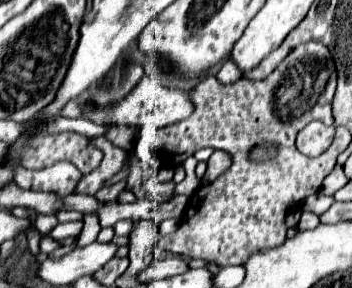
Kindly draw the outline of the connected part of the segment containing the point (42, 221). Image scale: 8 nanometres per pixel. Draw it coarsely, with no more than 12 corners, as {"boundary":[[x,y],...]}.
{"boundary":[[39,215],[31,223],[41,235],[49,235],[57,223],[55,215]]}

